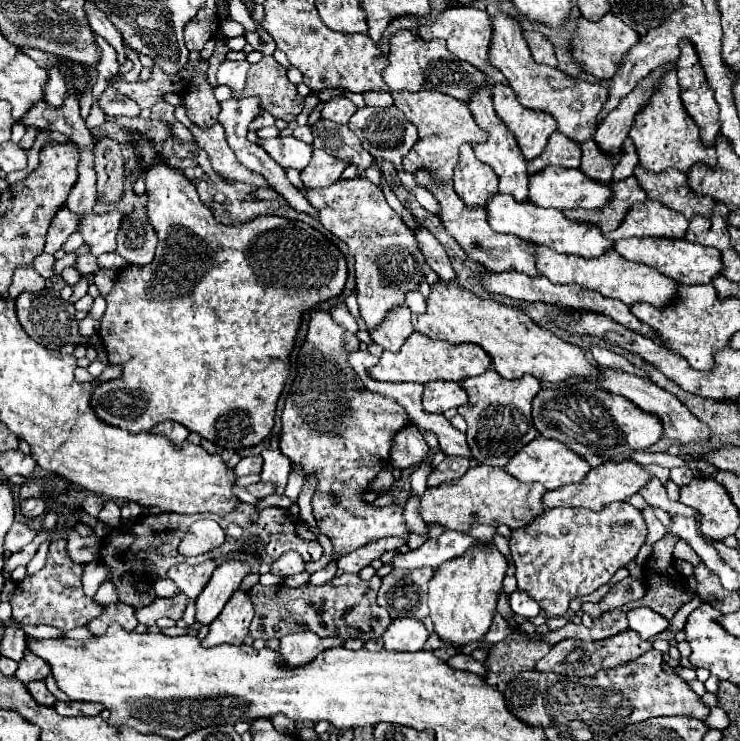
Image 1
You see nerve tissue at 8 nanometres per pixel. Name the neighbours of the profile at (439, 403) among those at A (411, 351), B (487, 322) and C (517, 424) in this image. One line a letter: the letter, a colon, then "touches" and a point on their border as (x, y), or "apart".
A: touches (443, 380)
B: apart
C: touches (466, 393)

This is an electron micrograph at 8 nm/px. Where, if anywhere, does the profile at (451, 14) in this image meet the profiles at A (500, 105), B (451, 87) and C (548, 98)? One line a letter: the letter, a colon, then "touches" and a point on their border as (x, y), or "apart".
A: touches (498, 82)
B: touches (456, 55)
C: touches (489, 53)

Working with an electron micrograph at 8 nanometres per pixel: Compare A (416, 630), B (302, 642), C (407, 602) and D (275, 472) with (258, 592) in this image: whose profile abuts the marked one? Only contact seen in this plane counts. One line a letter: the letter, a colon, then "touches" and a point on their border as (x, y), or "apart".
A: touches (386, 628)
B: touches (314, 633)
C: touches (381, 605)
D: apart

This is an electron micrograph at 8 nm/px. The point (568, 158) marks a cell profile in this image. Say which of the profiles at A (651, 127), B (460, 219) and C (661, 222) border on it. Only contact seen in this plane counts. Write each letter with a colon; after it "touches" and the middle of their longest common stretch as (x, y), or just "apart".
A: apart
B: apart
C: apart

